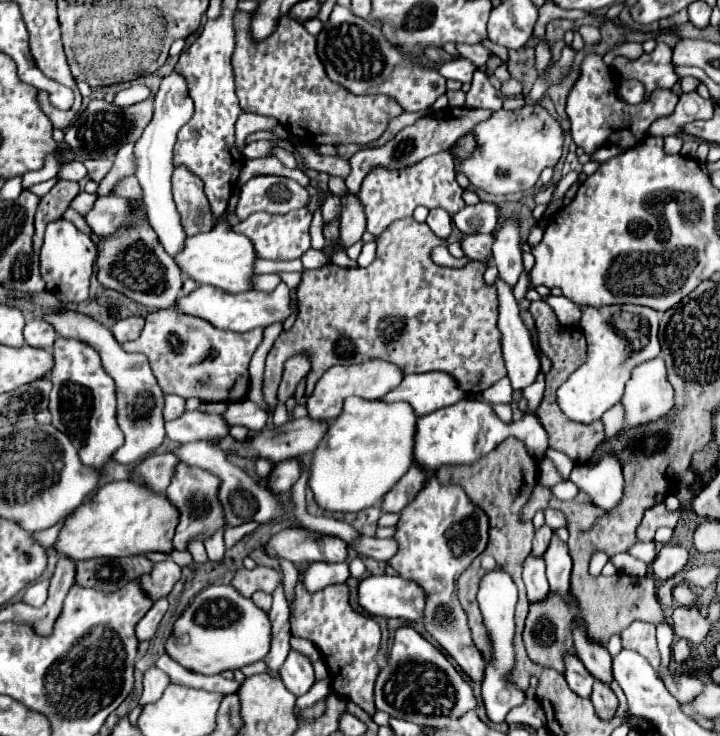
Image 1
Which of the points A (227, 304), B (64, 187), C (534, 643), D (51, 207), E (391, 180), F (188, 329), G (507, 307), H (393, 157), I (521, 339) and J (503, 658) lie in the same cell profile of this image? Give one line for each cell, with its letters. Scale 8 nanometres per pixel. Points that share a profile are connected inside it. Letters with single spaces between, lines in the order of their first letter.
A
B D
C
E
F
G I
H
J

